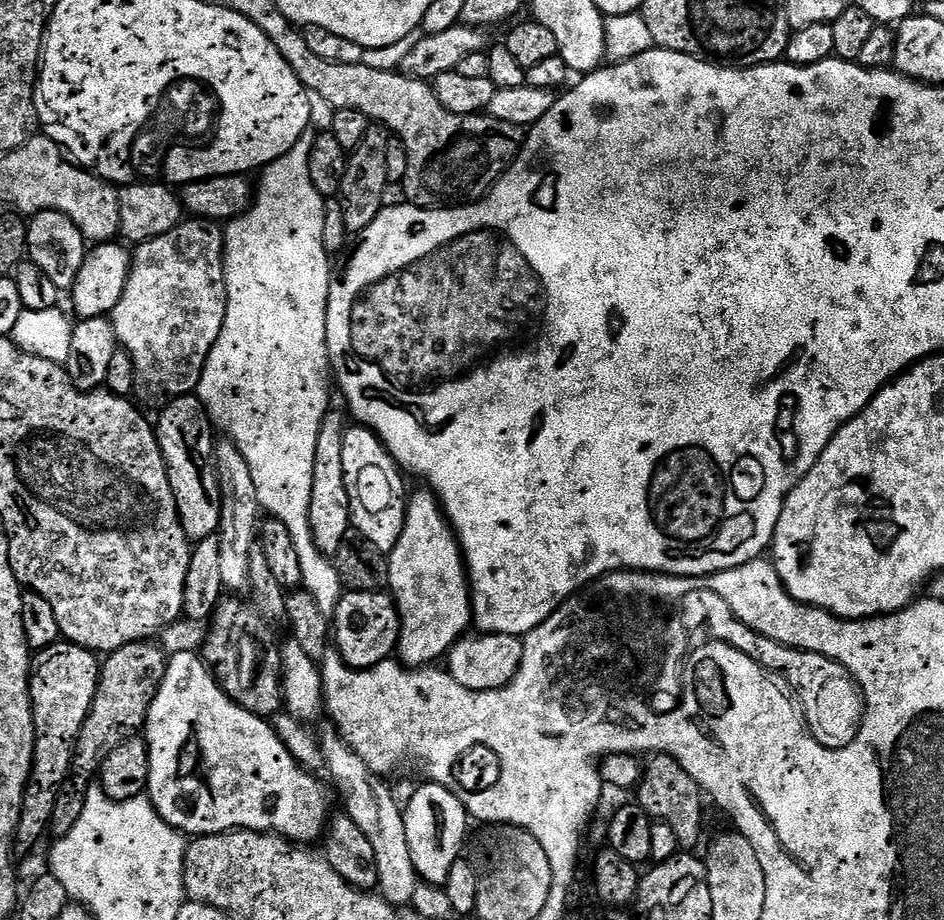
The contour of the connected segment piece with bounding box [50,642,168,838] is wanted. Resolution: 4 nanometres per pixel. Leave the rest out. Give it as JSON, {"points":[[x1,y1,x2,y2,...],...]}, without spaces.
{"points":[[156,642,127,644,107,653,100,665,100,681,94,694,94,706,90,706,90,714,82,726,76,752,72,755,70,775,60,790,58,802,54,802,50,829,53,837,65,836,74,822,82,818,84,793,97,779,102,762,106,762,106,758,110,758,110,754,117,746,122,746,122,742,126,742,131,736,141,735,148,723,148,711,158,694,158,686,166,674,167,665,168,656]]}

